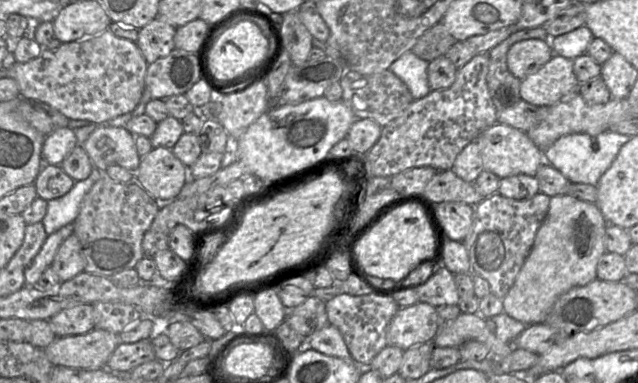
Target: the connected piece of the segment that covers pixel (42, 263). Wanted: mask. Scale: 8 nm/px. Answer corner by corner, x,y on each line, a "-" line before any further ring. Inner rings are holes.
74,223
67,224
58,231
48,235
40,251
25,272
26,285
37,286
43,272
51,266
54,257
62,243
74,233

